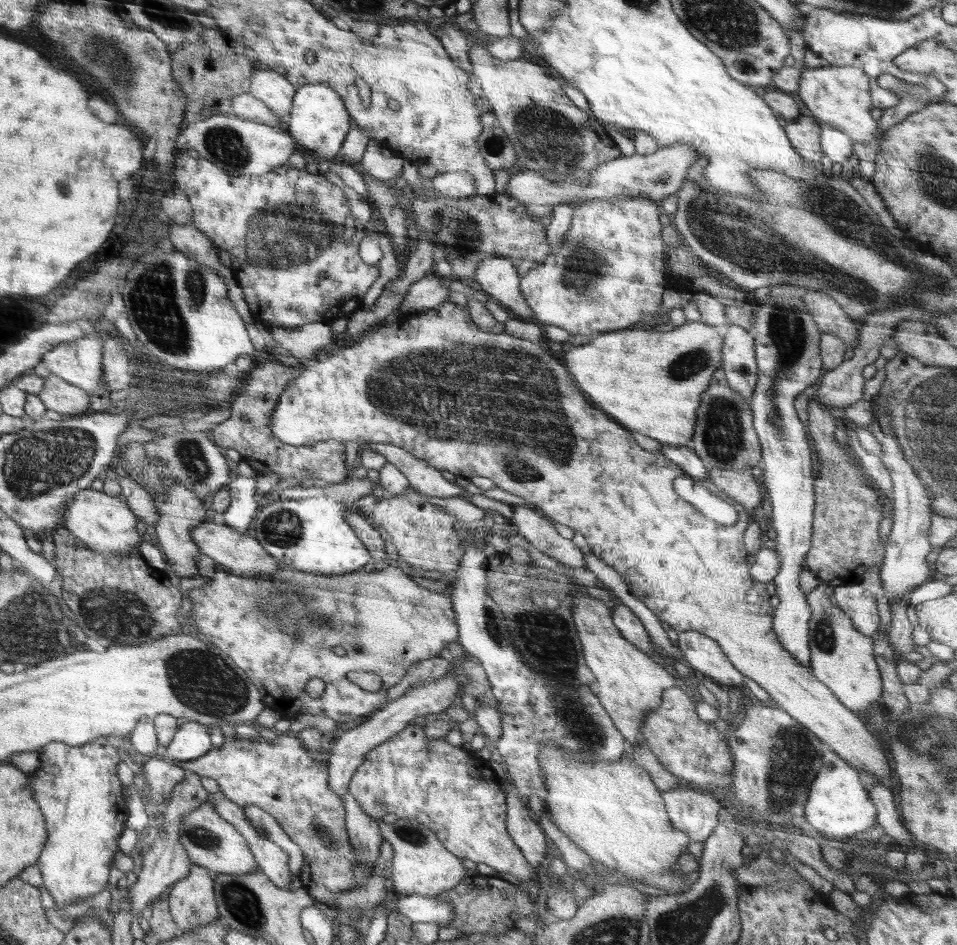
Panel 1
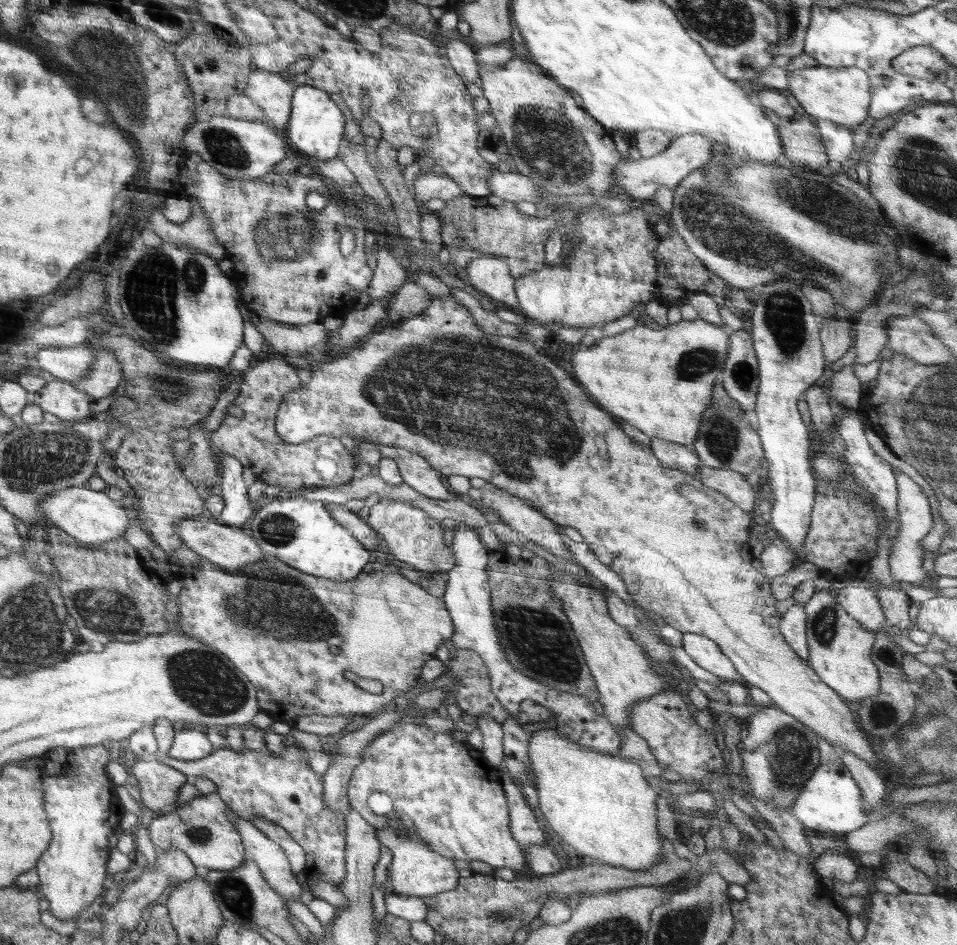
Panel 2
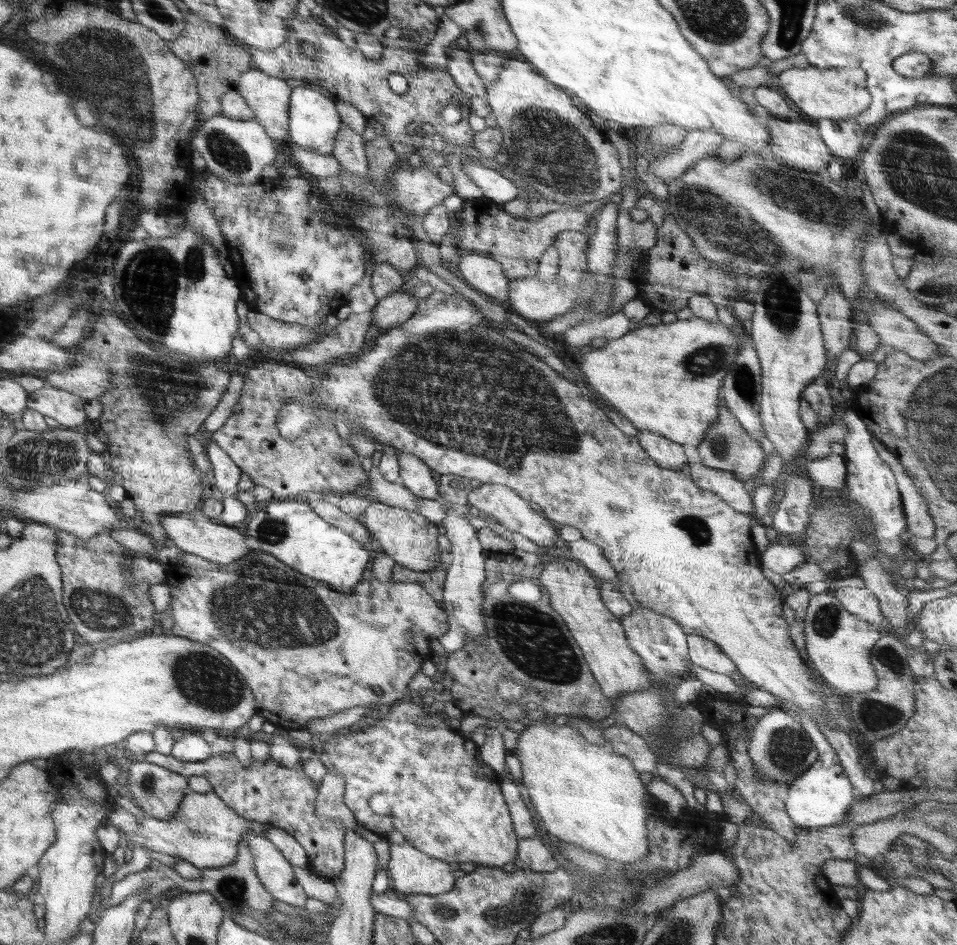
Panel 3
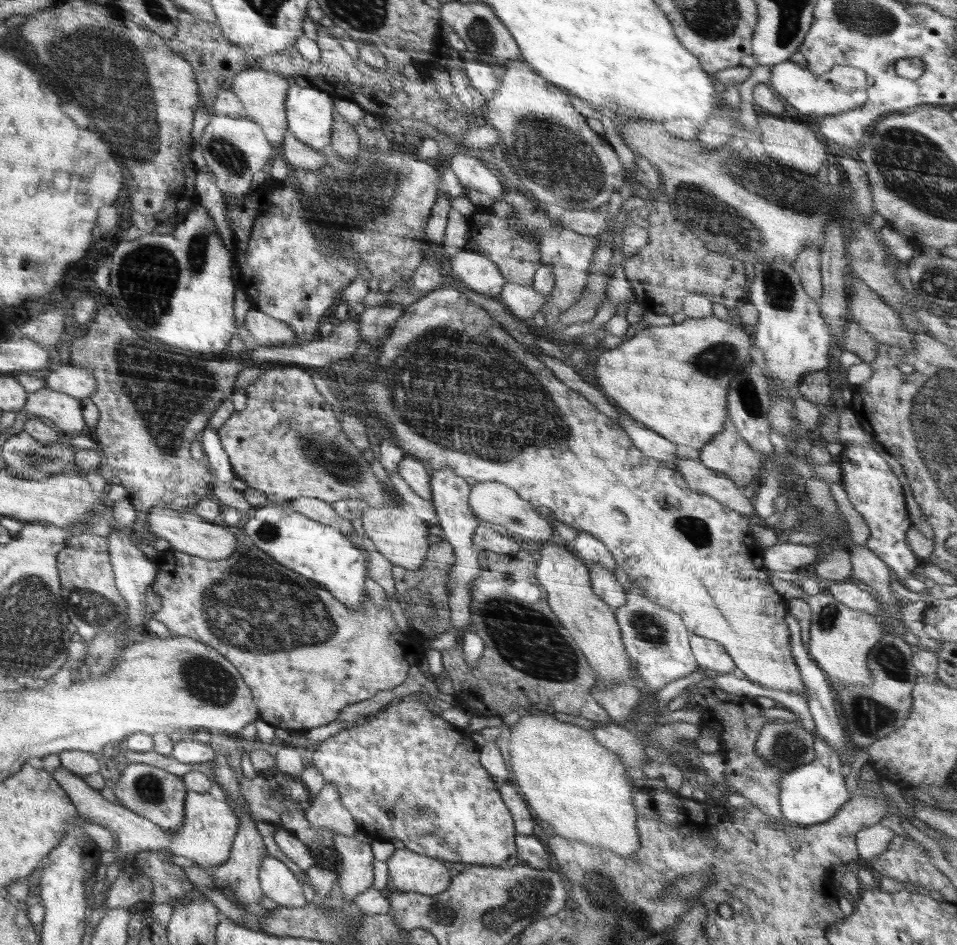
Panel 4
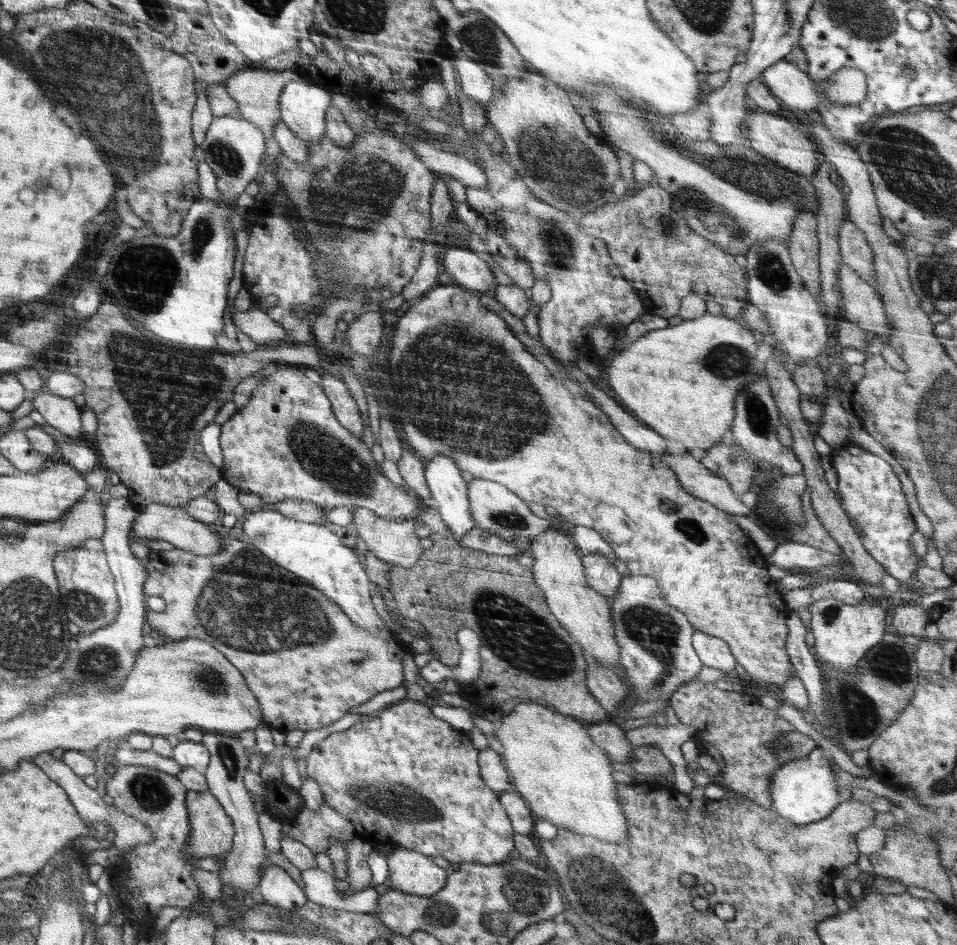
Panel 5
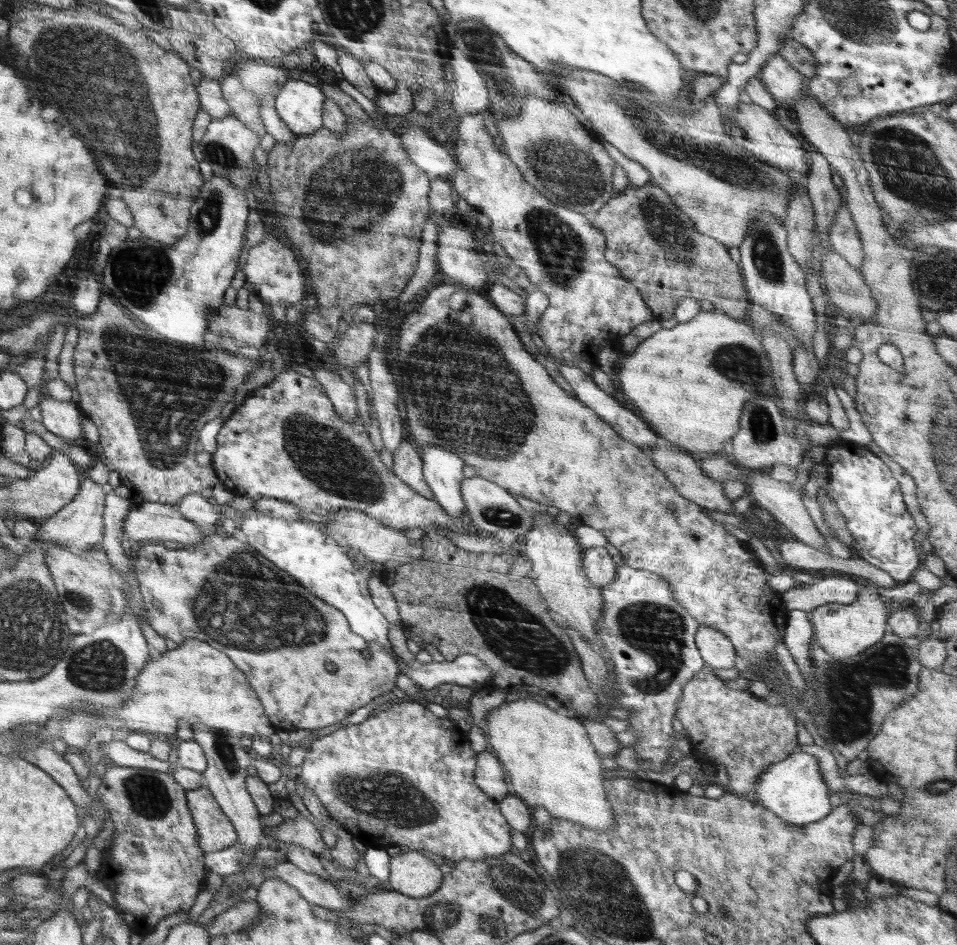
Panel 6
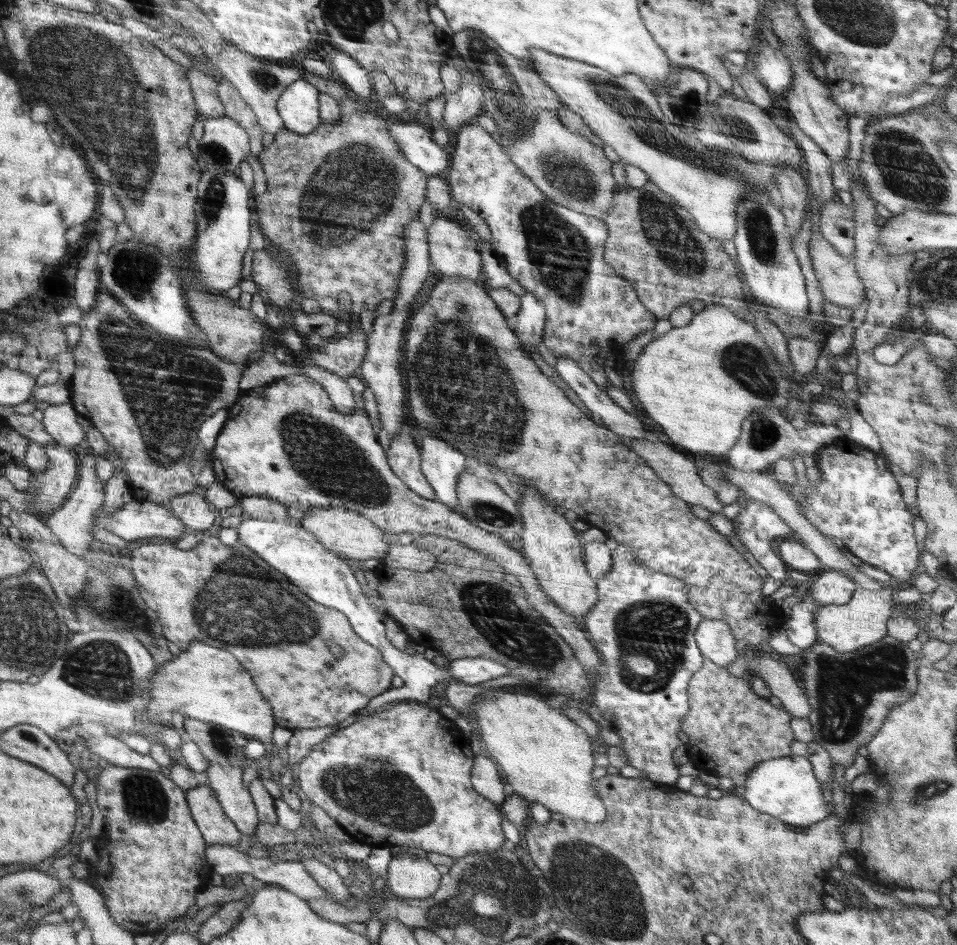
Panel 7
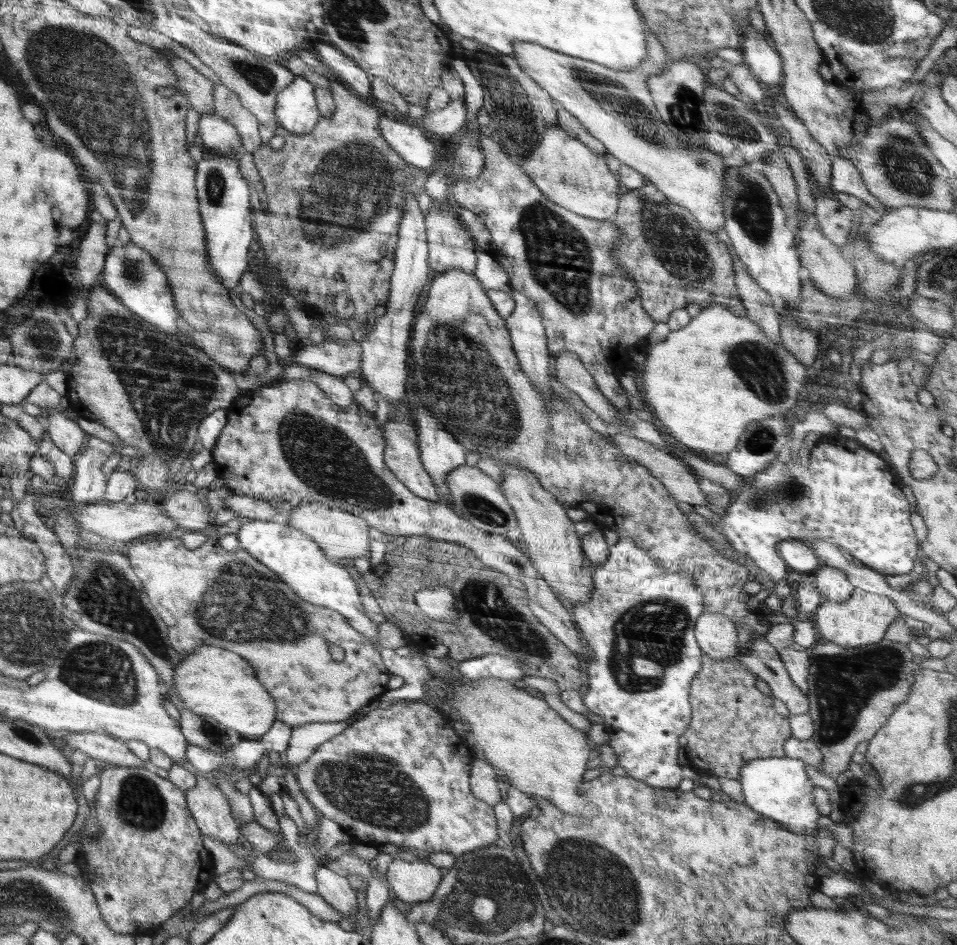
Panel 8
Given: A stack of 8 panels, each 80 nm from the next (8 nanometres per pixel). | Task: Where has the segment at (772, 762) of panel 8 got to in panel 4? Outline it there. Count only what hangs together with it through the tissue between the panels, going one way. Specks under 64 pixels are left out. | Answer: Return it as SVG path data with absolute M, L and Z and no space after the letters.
M813 736L815 757L808 764L798 765L781 776L779 805L784 819L796 825L818 825L835 816L851 795L844 781L847 768L832 747Z

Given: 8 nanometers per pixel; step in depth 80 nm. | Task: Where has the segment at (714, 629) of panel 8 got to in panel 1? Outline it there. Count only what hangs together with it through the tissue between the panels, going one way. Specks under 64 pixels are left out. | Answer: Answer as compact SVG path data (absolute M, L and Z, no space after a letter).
M695 631L682 632L678 636L677 648L682 651L683 658L697 673L706 675L720 685L743 685L744 675L736 670L712 638Z

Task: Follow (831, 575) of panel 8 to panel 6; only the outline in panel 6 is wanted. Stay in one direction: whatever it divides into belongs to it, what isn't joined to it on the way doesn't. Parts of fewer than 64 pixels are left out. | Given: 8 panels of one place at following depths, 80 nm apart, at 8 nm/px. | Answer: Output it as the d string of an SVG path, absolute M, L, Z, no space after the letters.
M828 576L809 584L797 585L781 594L788 612L802 610L806 613L827 603L852 603L858 598L858 584L840 576Z

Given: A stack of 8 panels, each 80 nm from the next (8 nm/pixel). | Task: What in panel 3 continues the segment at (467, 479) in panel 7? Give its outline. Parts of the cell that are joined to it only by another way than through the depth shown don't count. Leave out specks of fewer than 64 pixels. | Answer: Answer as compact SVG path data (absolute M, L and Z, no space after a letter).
M482 483L481 486L473 488L467 496L467 502L470 504L472 511L479 514L488 514L492 518L496 518L497 522L503 525L509 533L518 532L522 536L526 536L528 540L537 543L546 550L553 550L556 538L558 538L558 530L550 523L550 520L543 513L538 513L530 507L530 503L524 500L517 492L510 489L509 486Z

